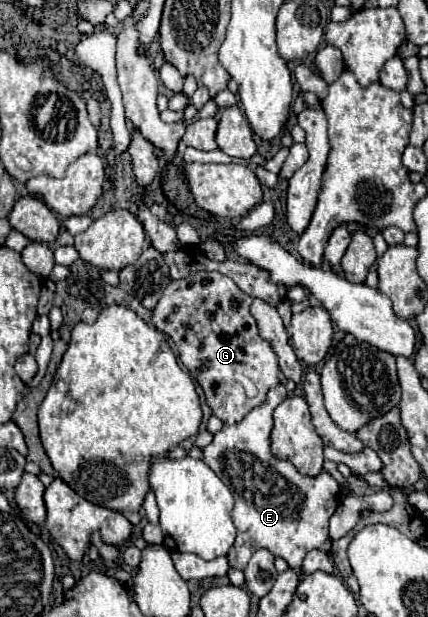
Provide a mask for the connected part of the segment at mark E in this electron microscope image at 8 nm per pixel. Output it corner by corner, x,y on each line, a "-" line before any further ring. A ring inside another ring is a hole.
277,385
271,391
267,391
267,399
263,405
251,409
239,423
235,425
225,425
219,433
215,433
211,445
203,449
205,457
203,461
221,477
221,481
229,487
229,491
235,497
235,507
233,507
233,525
237,527
237,539
227,553
229,565
233,569
245,569
249,563
251,555
259,549
265,547
269,549
275,557
281,557
287,561
287,565
301,575
301,561
311,549
327,549
331,551
331,537
329,537
329,519
339,507
339,487
337,481
327,473
321,471
315,477
305,477
297,471
297,467
289,459
279,459
277,455
271,453
269,449
269,433
273,429
273,409
287,397
285,385

